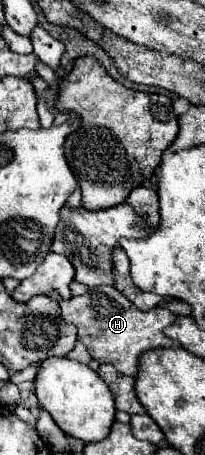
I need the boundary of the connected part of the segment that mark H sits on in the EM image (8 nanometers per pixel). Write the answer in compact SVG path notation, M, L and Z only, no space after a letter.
M96 286L86 294L76 296L72 300L62 300L58 292L50 292L62 308L62 318L78 328L78 340L88 348L94 360L110 362L124 376L136 376L140 368L140 356L148 350L156 348L178 348L176 340L170 340L164 334L164 328L170 326L178 316L168 308L154 308L148 312L136 310L136 306L114 286Z

